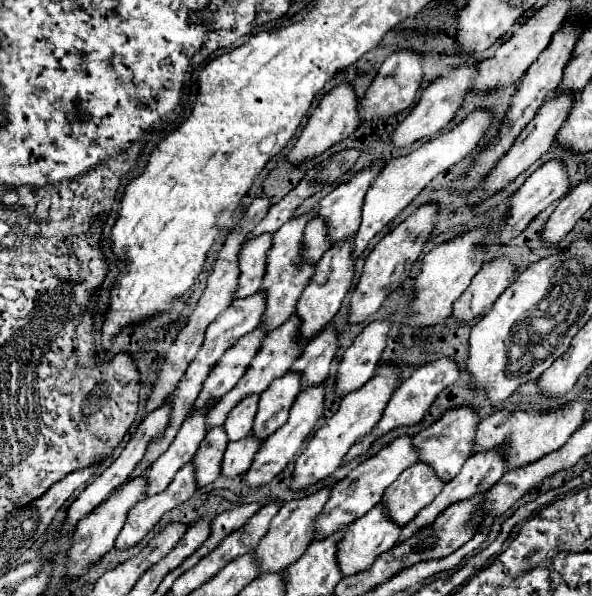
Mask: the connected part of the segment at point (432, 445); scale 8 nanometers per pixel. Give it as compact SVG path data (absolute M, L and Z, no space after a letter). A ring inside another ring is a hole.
M456 406L446 410L432 426L428 426L424 432L418 432L414 436L414 444L420 448L418 460L432 464L432 468L438 472L442 480L452 480L474 452L474 446L476 446L474 436L476 436L478 424L480 424L480 416L472 406Z

